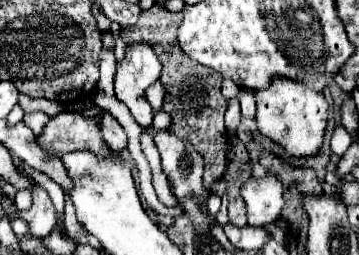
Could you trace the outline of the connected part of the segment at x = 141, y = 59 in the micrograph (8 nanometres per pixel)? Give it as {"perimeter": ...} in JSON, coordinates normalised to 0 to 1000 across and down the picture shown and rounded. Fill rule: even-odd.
{"perimeter":[[[359,165],[354,188],[348,188],[343,243],[326,251],[326,282],[320,282],[320,369],[365,431],[365,455],[376,463],[376,478],[398,510],[426,502],[426,455],[432,455],[421,408],[404,384],[404,353],[426,322],[437,322],[448,306],[448,275],[454,275],[454,259],[448,259],[448,243],[443,243],[426,180],[409,173],[409,165]]]}

